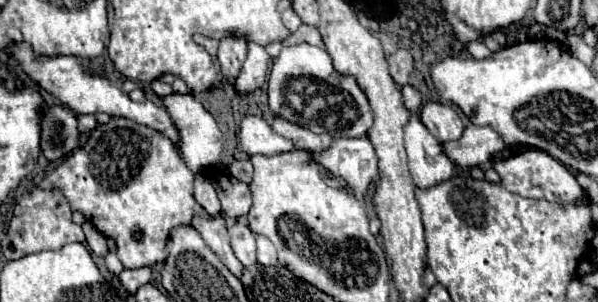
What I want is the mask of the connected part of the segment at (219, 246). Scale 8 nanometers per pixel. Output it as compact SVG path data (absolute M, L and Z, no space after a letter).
M195 215L191 225L201 233L203 241L205 241L205 243L213 249L213 253L225 263L225 267L227 267L235 277L241 277L243 265L241 265L241 261L235 257L235 253L233 253L233 249L231 249L225 217L223 217L223 215L217 215L217 217L199 217L199 215Z

